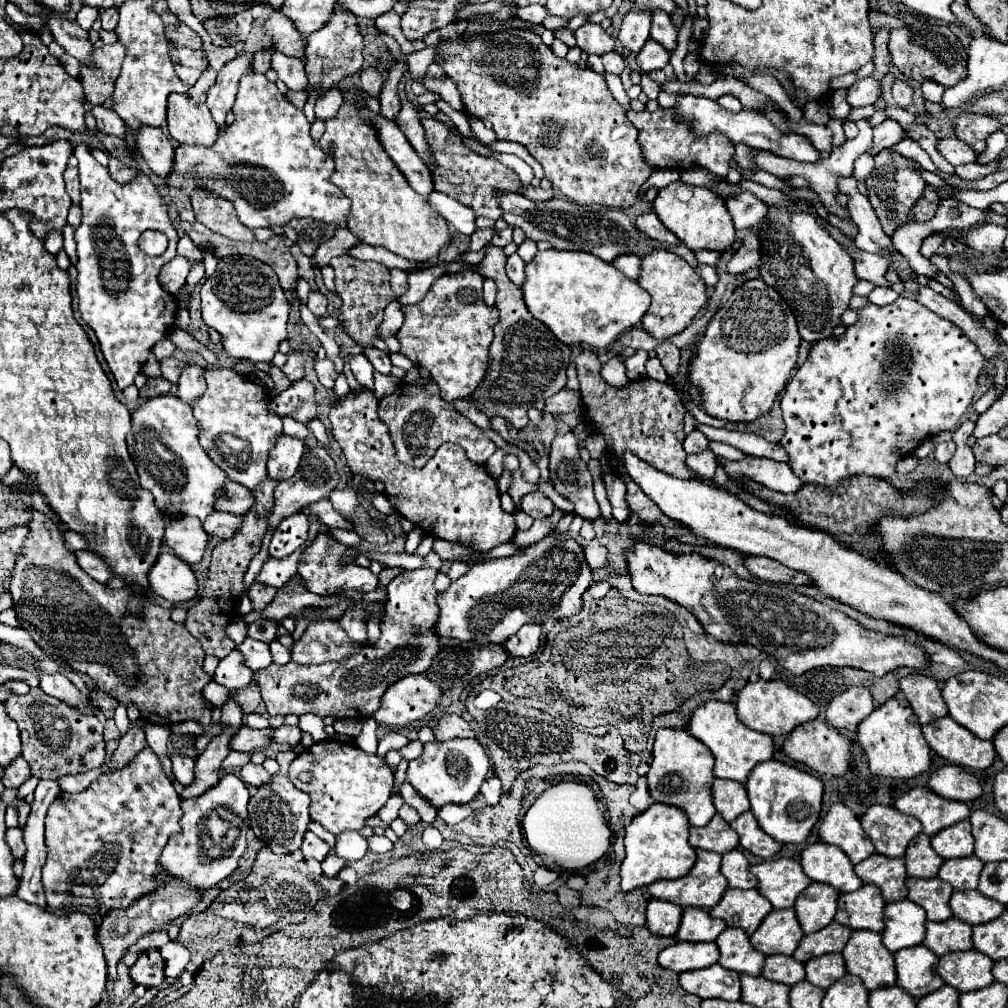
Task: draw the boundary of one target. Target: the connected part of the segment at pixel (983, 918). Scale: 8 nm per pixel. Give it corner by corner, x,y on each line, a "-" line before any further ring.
954,891
950,899
954,917
966,921
968,925
980,925
998,919
1004,913
1004,905
984,897
980,891

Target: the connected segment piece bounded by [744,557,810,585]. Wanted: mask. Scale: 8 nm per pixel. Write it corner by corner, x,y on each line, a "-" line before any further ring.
746,557
744,561
746,569
764,579
764,581
774,581
774,583
790,583
790,585
808,585
810,577
802,575
800,571
790,571
782,563
770,557

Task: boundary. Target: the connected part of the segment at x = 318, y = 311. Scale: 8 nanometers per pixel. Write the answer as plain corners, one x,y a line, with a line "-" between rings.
312,291
310,297
308,297
308,309
310,309
314,315
322,317
322,315
326,315
326,311
328,311
328,299
326,299
320,291

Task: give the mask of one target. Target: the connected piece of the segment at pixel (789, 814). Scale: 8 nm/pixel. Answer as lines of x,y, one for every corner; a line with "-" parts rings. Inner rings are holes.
770,759
758,763
750,771
744,785
756,821
772,839
776,839
778,843
802,843
808,837
810,829
818,821
820,805
822,805
824,783
818,777
800,771
788,763

